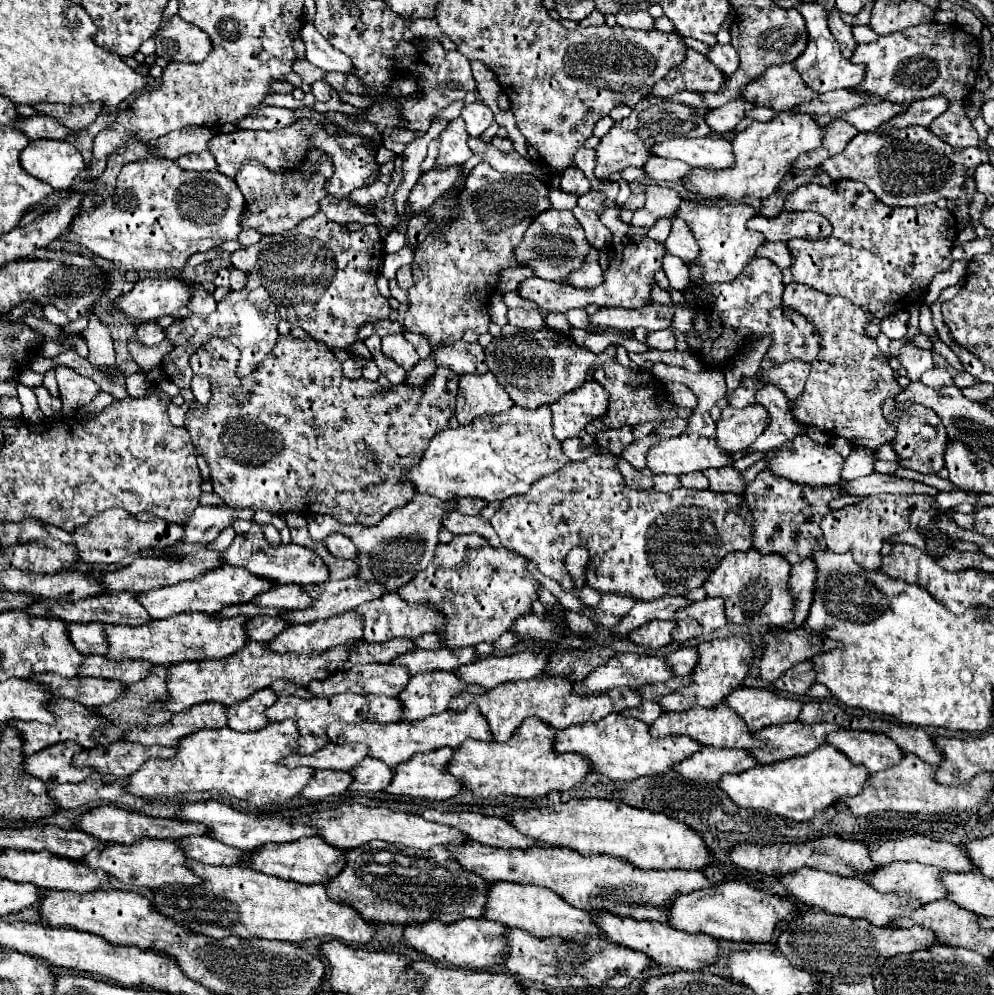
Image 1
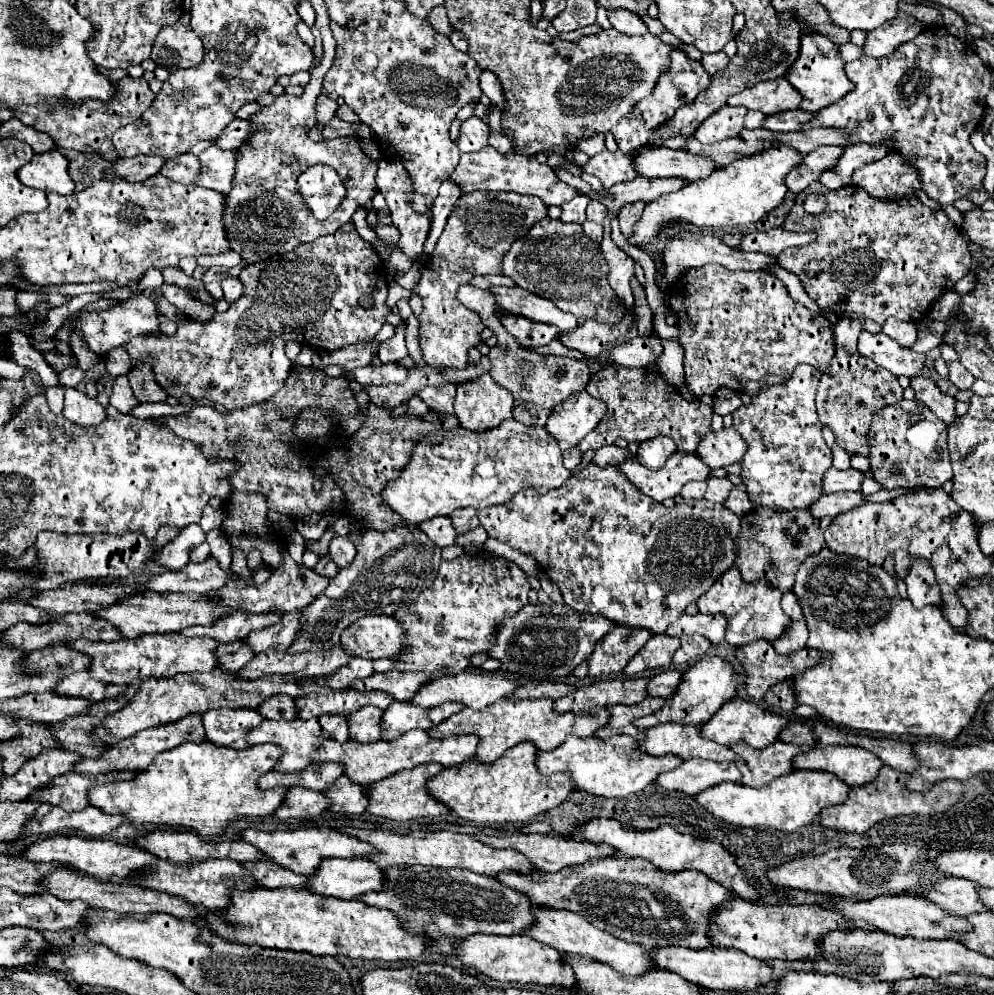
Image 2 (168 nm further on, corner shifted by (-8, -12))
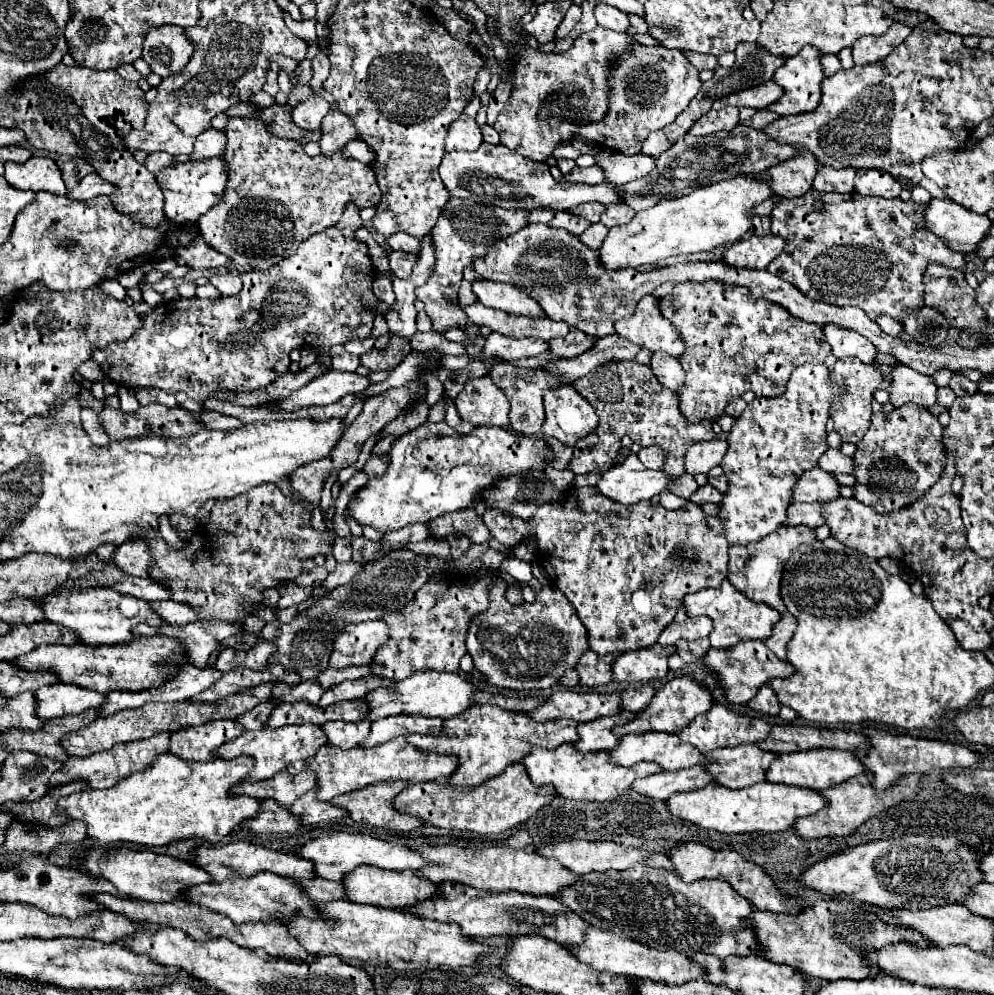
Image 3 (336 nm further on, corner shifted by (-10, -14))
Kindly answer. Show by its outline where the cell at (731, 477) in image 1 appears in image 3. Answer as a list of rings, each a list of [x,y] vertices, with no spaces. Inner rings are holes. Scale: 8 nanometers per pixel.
[[[706,484],[706,486],[700,486],[696,492],[694,492],[694,498],[692,502],[696,504],[706,504],[706,502],[722,502],[722,492],[718,492],[714,486]]]

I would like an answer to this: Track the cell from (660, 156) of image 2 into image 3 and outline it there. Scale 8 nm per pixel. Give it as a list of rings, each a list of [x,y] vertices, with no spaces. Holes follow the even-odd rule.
[[[612,154],[612,156],[596,156],[596,164],[606,170],[606,182],[614,184],[628,184],[638,178],[646,178],[650,172],[656,170],[656,158],[648,154],[634,154],[634,156],[622,156],[622,154]]]

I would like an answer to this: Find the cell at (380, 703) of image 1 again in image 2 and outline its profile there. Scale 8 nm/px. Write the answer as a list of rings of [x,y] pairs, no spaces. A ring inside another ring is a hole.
[[[364,706],[358,712],[346,716],[350,740],[354,742],[376,742],[380,738],[380,718],[382,710],[374,706]]]

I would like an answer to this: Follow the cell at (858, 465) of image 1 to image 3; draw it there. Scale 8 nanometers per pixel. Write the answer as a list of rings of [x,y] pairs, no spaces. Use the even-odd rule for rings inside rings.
[[[814,468],[798,480],[798,490],[794,490],[794,502],[828,502],[840,496],[842,484],[822,468]]]

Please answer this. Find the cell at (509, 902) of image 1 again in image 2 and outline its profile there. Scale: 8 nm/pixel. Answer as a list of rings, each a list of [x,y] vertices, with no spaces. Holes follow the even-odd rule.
[[[540,908],[540,910],[534,910],[534,918],[536,918],[536,924],[532,928],[528,928],[524,934],[538,940],[538,942],[544,942],[544,944],[556,948],[558,952],[578,954],[578,956],[590,958],[594,962],[602,962],[602,964],[612,966],[620,974],[630,974],[630,976],[640,976],[640,974],[646,974],[646,972],[656,968],[656,964],[652,962],[652,958],[648,956],[648,952],[640,944],[632,944],[632,942],[620,940],[604,930],[598,930],[596,926],[588,924],[588,920],[584,920],[582,916],[576,916],[574,912]]]

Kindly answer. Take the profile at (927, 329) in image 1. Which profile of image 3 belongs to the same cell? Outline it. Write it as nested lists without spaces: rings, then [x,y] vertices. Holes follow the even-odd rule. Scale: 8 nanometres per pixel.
[[[954,372],[950,378],[950,388],[958,394],[958,396],[972,396],[978,392],[978,386],[974,382],[970,382],[962,372]]]

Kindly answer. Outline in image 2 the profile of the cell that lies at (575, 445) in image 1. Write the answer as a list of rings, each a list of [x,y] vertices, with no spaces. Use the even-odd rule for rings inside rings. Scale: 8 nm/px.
[[[570,448],[570,450],[566,450],[566,452],[562,452],[562,456],[564,456],[564,466],[568,468],[568,470],[574,470],[580,462],[582,462],[582,454],[580,454],[580,450],[578,448]]]

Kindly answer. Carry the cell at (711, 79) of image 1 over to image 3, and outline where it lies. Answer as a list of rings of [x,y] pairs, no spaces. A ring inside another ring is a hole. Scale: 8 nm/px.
[[[638,46],[634,54],[624,54],[622,62],[614,66],[614,78],[610,78],[610,110],[606,118],[602,122],[582,126],[578,136],[620,154],[638,154],[642,150],[642,142],[646,140],[642,134],[650,134],[672,124],[698,94],[700,84],[698,70],[690,66],[682,50]]]

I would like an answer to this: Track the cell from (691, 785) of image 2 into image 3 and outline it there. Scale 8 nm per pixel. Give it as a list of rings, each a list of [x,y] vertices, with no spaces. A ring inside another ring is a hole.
[[[690,766],[674,772],[660,772],[660,774],[650,774],[648,778],[640,778],[634,782],[634,790],[638,794],[656,798],[656,800],[668,800],[674,794],[680,792],[692,792],[700,790],[708,784],[716,782],[714,776],[706,770],[706,766]]]

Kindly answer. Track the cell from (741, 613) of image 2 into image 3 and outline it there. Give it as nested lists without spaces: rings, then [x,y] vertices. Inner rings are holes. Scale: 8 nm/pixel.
[[[724,580],[718,588],[708,588],[708,590],[698,590],[694,594],[686,594],[684,606],[686,606],[688,616],[704,614],[714,620],[714,632],[710,634],[710,644],[714,648],[732,648],[738,642],[746,642],[746,640],[766,640],[772,634],[772,626],[780,618],[780,614],[774,608],[762,602],[750,600],[740,590],[736,590],[728,580]]]

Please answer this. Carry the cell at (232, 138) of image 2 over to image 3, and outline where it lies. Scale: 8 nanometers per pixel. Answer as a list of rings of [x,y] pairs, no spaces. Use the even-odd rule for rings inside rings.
[[[208,128],[204,130],[194,142],[194,158],[208,158],[208,156],[222,156],[226,150],[226,132]]]

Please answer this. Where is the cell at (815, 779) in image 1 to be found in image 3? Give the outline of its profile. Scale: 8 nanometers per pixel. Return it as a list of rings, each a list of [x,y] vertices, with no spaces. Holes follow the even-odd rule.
[[[714,782],[702,790],[682,792],[668,798],[668,808],[674,816],[698,824],[702,828],[726,832],[726,834],[744,834],[744,832],[779,832],[791,829],[794,822],[802,816],[810,816],[822,810],[828,800],[818,790],[806,790],[802,786],[760,782],[758,786],[730,790]]]

